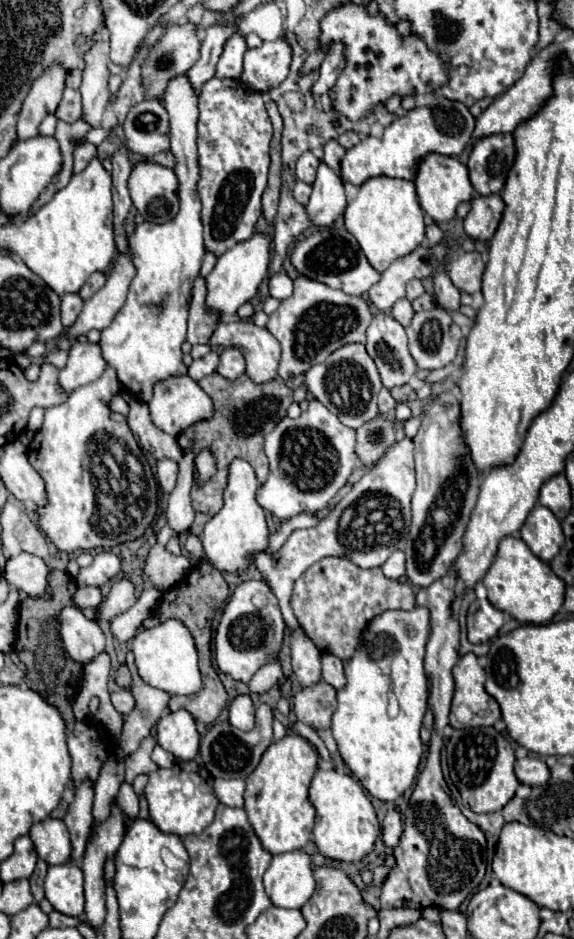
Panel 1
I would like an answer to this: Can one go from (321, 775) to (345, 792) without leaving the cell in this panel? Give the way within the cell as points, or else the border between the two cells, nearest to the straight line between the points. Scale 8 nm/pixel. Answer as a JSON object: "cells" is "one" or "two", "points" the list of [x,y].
{"cells":"one","points":[[334,781]]}

